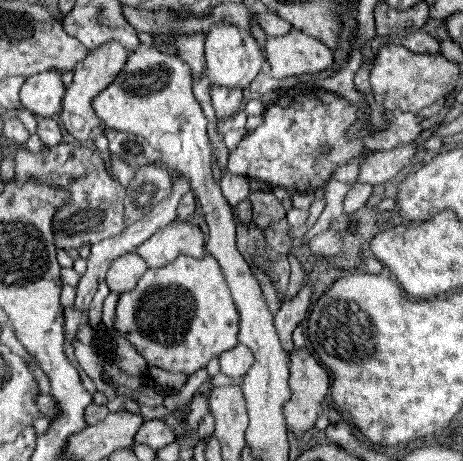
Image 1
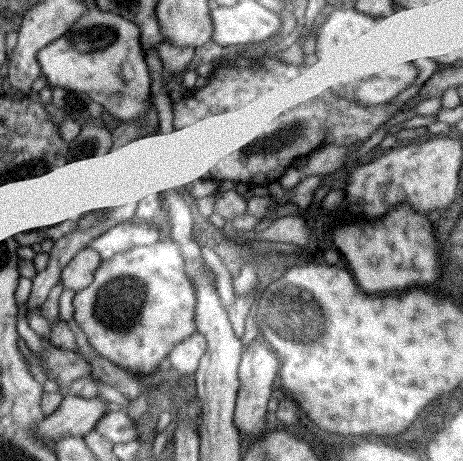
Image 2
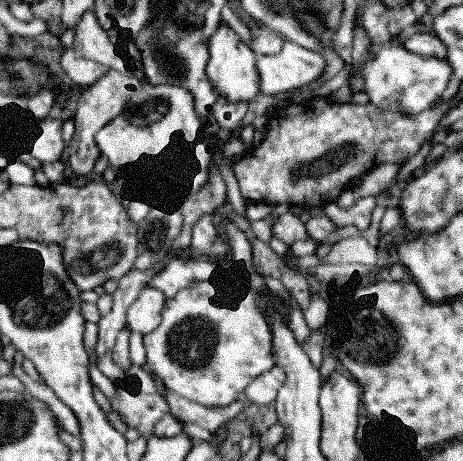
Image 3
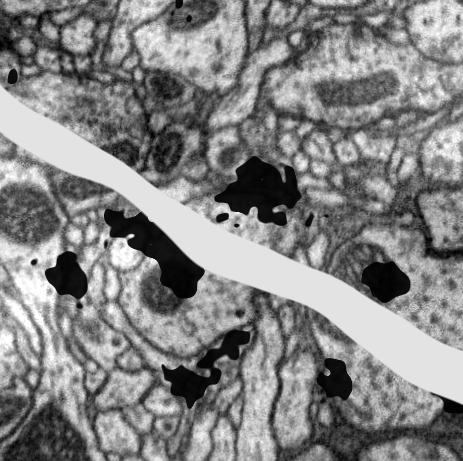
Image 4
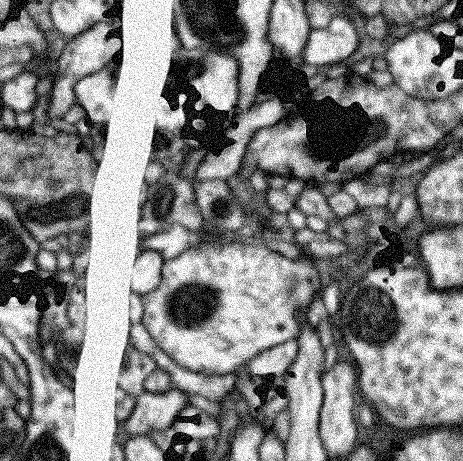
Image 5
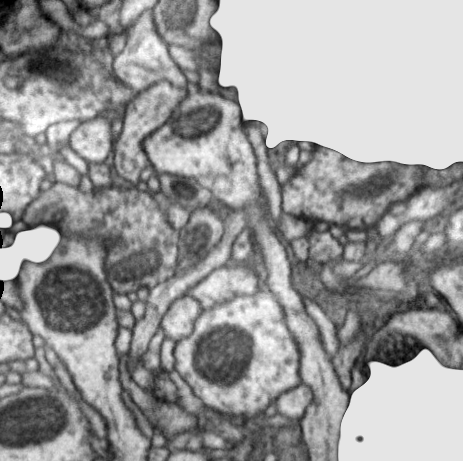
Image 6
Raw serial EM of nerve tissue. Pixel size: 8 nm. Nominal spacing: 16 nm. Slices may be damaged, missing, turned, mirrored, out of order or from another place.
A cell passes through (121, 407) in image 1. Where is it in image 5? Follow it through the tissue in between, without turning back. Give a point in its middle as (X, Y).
(161, 382)

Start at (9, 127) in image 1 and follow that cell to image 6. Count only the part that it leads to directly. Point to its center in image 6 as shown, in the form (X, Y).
(65, 173)

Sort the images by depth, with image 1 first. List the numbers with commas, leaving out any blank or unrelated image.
1, 6, 2, 3, 4, 5

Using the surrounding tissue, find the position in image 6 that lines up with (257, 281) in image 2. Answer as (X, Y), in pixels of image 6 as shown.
(361, 331)

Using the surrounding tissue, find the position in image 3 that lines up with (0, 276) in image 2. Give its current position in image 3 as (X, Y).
(66, 323)

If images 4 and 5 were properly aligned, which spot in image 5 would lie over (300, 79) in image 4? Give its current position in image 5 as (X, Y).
(290, 138)

